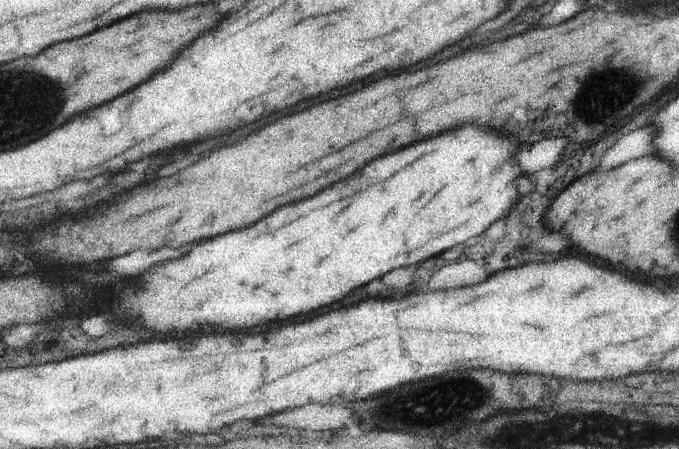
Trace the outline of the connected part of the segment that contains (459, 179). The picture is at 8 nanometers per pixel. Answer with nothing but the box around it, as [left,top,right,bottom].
[119,124,521,332]

